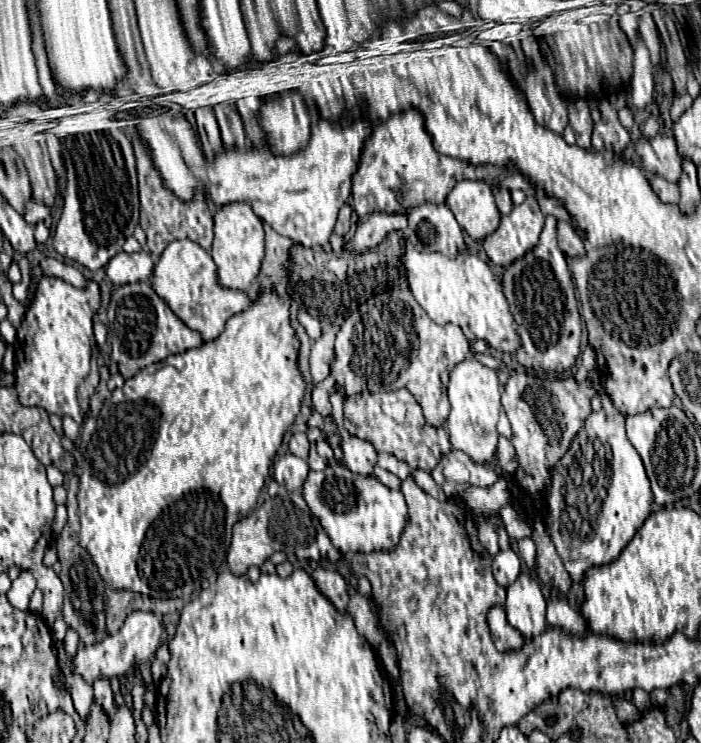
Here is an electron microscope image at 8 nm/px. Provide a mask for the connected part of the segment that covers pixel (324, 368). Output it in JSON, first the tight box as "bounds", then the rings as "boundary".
{"bounds":[310,324,339,387],"boundary":[[[333,324],[323,327],[323,335],[313,341],[310,353],[310,372],[314,387],[330,373],[330,360],[333,356],[334,342],[339,329]]]}

